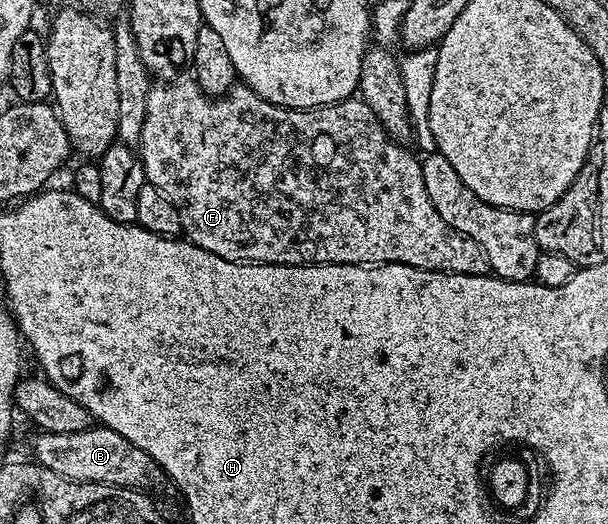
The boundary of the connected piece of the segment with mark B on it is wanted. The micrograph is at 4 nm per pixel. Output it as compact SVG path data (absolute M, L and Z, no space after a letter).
M91 426L77 433L48 433L41 431L32 444L35 463L46 470L54 470L56 476L67 480L78 480L86 484L113 484L115 488L131 488L145 490L147 493L172 492L174 485L168 476L146 454L146 450L138 450L122 434L103 426Z

